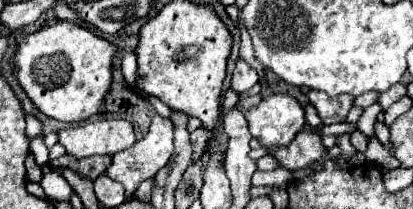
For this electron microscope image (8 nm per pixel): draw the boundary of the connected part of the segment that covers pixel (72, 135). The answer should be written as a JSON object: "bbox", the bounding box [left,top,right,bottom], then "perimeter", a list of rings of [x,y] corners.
{"bbox":[59,120,135,158],"perimeter":[[[99,120],[71,126],[59,132],[59,142],[67,154],[87,158],[97,154],[117,154],[135,144],[133,124],[127,120]]]}

